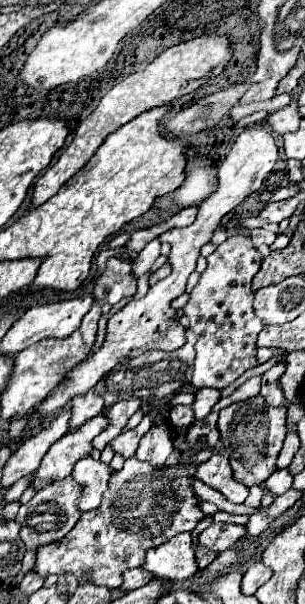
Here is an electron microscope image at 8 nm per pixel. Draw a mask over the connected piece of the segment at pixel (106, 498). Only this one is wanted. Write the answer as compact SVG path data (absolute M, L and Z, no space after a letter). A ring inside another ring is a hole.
M128 458L124 468L110 476L108 490L104 492L98 510L84 512L72 532L58 544L46 544L46 548L40 548L36 552L34 570L42 576L74 572L78 578L88 570L94 584L118 588L124 570L142 566L142 554L146 554L146 548L164 544L180 532L194 530L204 516L190 486L194 470L196 466L192 462L154 468L136 458Z

